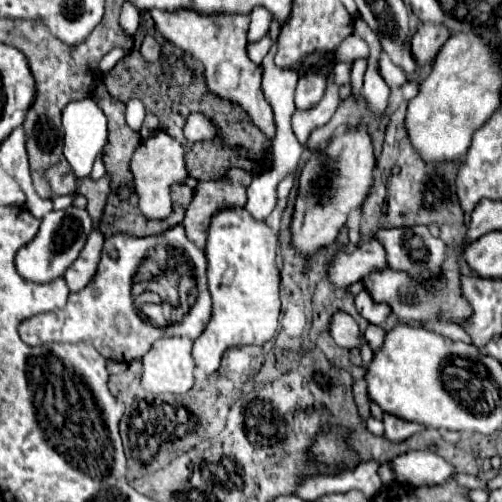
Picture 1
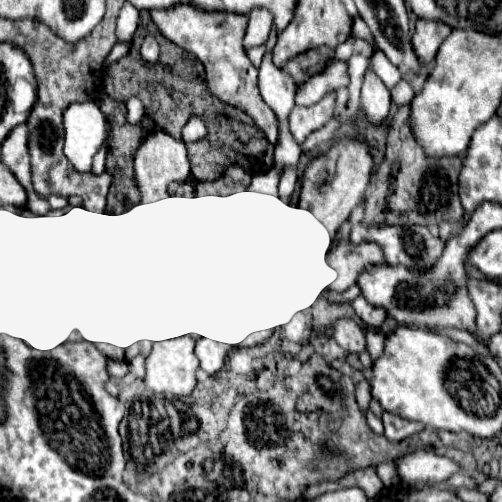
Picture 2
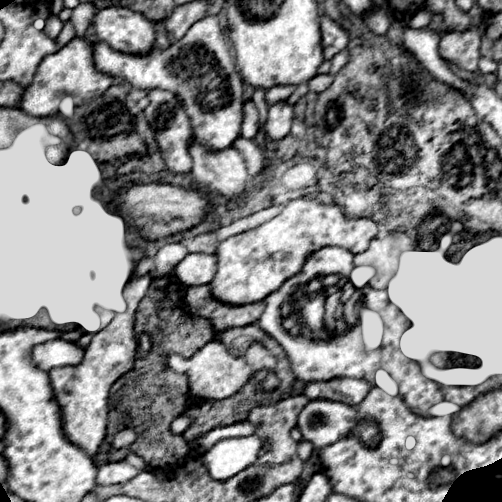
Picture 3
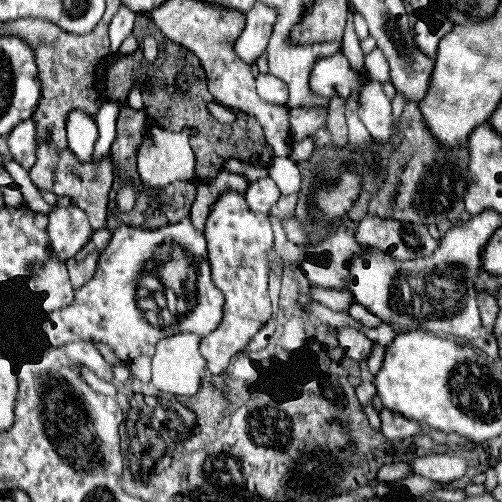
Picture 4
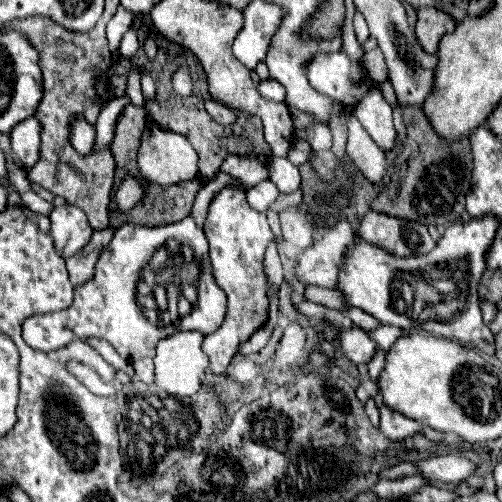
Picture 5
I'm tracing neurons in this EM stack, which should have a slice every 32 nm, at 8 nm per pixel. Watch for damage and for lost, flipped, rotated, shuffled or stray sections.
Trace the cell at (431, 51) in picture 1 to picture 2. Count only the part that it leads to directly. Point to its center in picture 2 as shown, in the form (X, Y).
(428, 39)

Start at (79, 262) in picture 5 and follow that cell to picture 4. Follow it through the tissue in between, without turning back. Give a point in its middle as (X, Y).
(82, 268)

